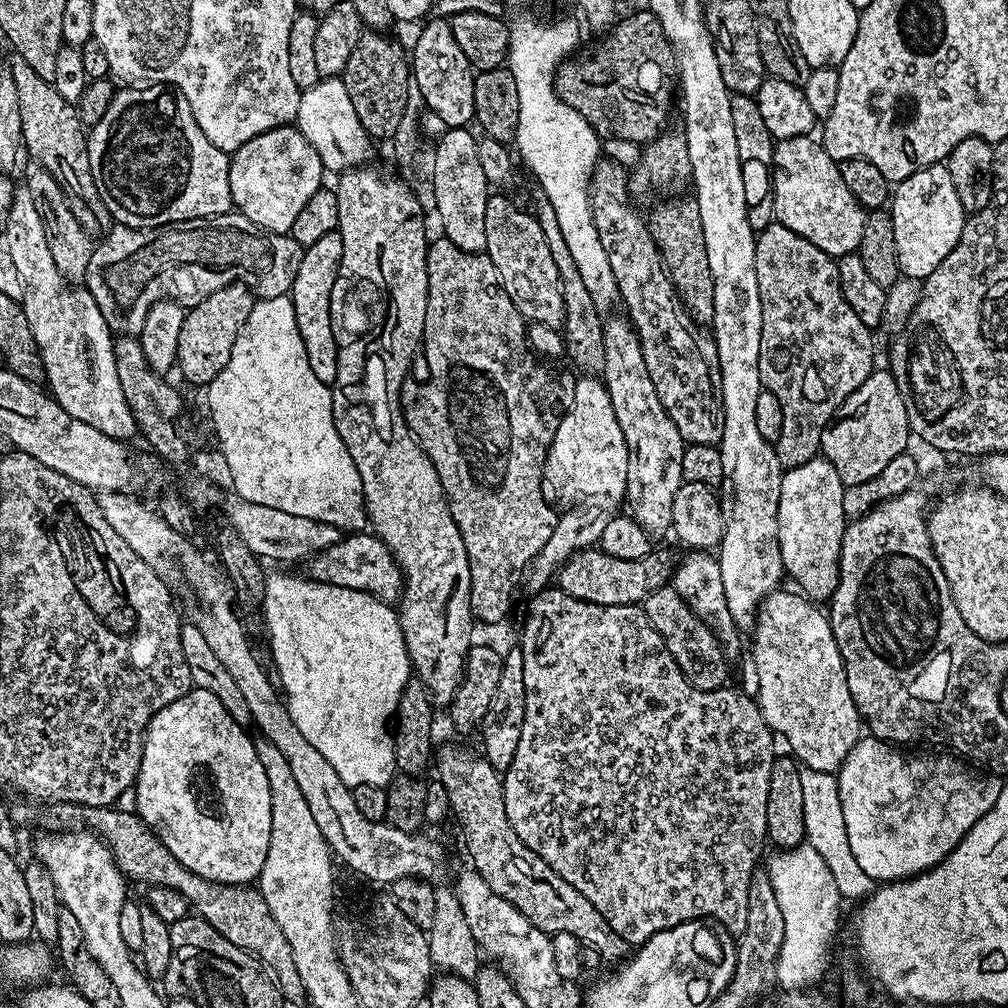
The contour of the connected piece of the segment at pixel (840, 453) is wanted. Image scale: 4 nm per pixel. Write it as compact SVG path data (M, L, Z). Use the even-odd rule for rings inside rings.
M873 370L842 402L835 419L826 426L820 439L820 452L838 470L844 485L866 482L876 477L893 458L898 458L909 447L910 429L906 418L906 402L898 390L898 382L891 371Z

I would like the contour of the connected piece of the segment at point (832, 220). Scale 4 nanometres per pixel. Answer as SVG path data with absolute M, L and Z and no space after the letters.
M807 135L775 141L772 150L775 219L782 226L794 230L794 234L802 234L802 238L814 242L814 246L818 246L818 250L822 250L827 256L839 258L859 249L866 209L856 201L854 194L850 194L846 182L842 182L840 164L832 160L824 147L817 141L815 144L812 139L811 135Z

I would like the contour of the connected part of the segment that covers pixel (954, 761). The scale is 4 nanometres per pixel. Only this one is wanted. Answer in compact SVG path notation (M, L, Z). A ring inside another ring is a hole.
M871 734L861 735L860 741L852 747L850 754L846 754L836 776L838 798L842 798L842 819L846 821L846 838L850 838L850 854L854 854L858 866L862 866L862 870L866 870L866 874L873 882L906 880L909 876L916 876L918 873L932 868L935 864L941 864L952 853L954 846L958 846L958 842L962 842L962 838L971 830L974 822L978 822L978 818L982 818L982 814L986 814L986 810L990 810L994 806L994 802L998 802L998 794L1005 783L1001 777L985 774L952 754L944 754L948 756L907 756L904 752L907 751L889 744L887 740L877 740Z

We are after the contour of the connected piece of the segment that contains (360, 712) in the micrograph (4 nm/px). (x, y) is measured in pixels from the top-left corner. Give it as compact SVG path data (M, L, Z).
M276 572L267 580L268 577L262 584L264 628L268 631L268 644L272 647L272 660L276 663L277 670L280 671L280 682L278 680L278 684L286 697L290 718L294 718L294 726L298 726L298 730L302 730L302 735L305 736L306 742L310 742L310 746L314 746L314 750L318 750L318 754L322 754L322 758L326 758L326 762L330 762L330 766L334 766L334 770L338 773L338 778L342 778L342 782L346 782L348 788L353 789L358 786L387 788L394 775L392 762L394 750L392 749L390 725L393 723L396 714L398 698L402 698L402 690L406 679L406 673L404 673L404 668L406 672L406 642L402 638L400 617L397 609L384 604L378 598L374 598L365 592L350 590L349 588L334 586L333 584L320 584L316 580L310 579L303 581L304 596L300 596L299 578L287 576L284 572Z

